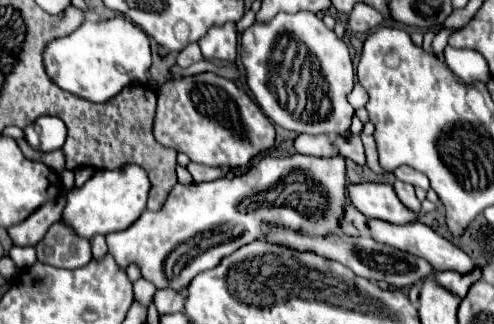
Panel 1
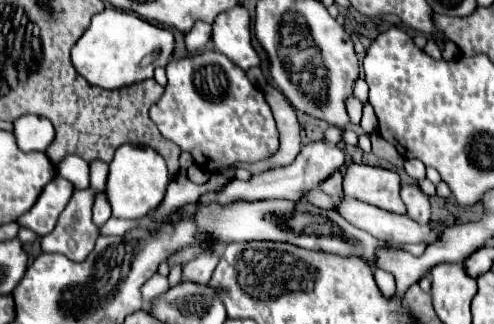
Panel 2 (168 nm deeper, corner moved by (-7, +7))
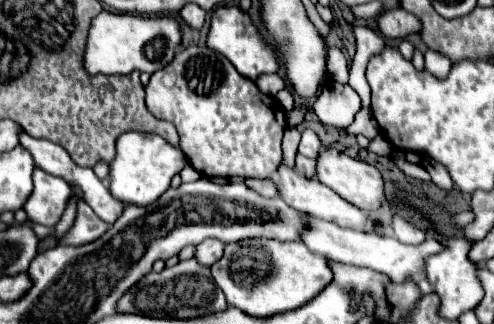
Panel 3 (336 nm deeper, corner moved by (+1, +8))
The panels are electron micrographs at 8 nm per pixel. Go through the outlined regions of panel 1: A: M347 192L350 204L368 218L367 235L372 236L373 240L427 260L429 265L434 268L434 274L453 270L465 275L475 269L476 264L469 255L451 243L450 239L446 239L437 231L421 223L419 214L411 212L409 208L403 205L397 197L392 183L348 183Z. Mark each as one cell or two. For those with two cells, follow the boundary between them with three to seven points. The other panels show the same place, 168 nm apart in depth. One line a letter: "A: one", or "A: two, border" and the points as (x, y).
A: two, border (368, 220), (378, 218), (395, 224), (418, 220)

